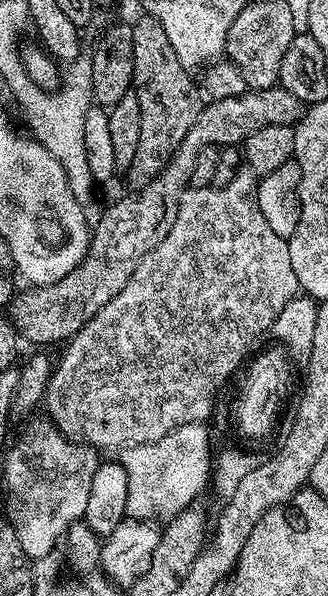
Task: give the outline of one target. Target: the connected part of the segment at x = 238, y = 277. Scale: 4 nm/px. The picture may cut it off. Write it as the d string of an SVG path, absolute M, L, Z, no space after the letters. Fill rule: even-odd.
M244 163L234 175L234 179L226 183L226 187L185 188L180 194L174 227L170 227L166 239L162 239L162 243L158 243L158 247L154 247L154 251L150 251L150 255L146 255L146 259L138 263L134 275L130 275L130 283L126 283L126 287L122 287L122 291L118 291L118 295L114 295L114 299L110 299L110 303L106 303L106 307L102 307L102 311L98 311L98 315L94 315L94 319L83 325L80 332L63 346L64 354L61 355L60 361L58 357L55 362L48 384L46 406L48 405L49 413L47 416L67 440L91 445L97 451L121 451L142 444L152 444L184 424L208 421L207 417L216 405L216 396L219 395L220 388L235 378L236 370L240 368L244 358L271 330L274 319L278 319L278 311L282 311L282 307L286 307L286 303L290 303L290 299L294 299L300 289L298 279L294 275L294 266L290 264L287 240L274 235L274 231L270 231L269 225L266 224L266 219L262 219L262 211L258 211L257 180L255 171Z

